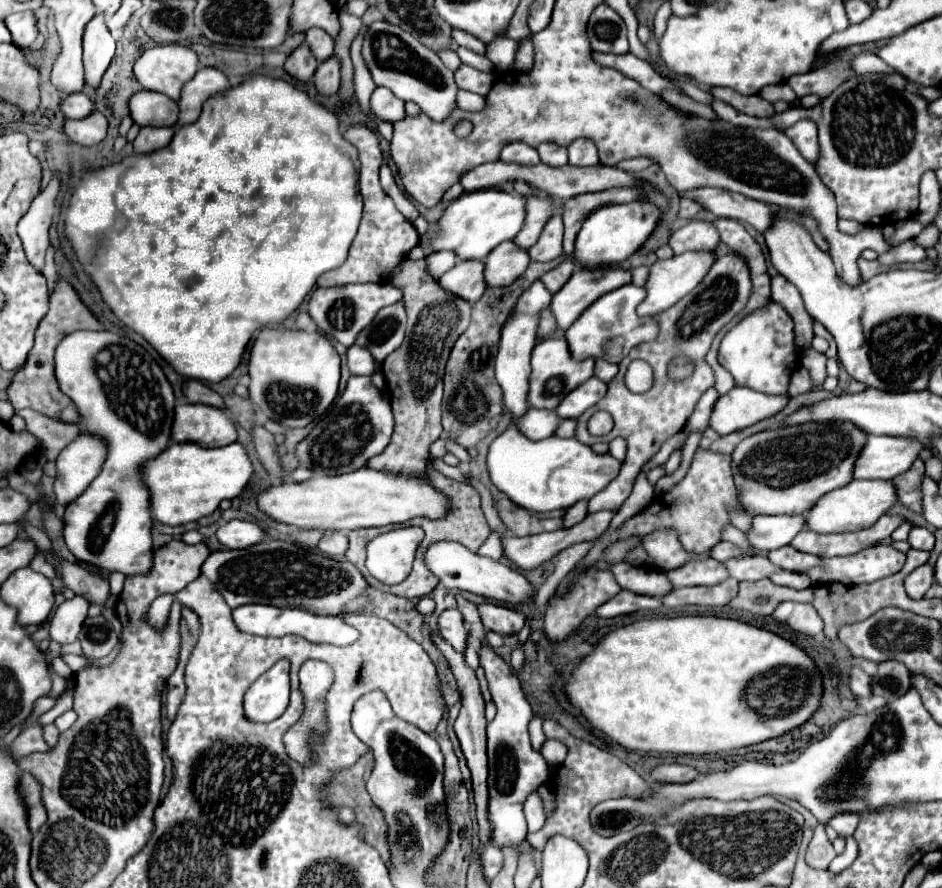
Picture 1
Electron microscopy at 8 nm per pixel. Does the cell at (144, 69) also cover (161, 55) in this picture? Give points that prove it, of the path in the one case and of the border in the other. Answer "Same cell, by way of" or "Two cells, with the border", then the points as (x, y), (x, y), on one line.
Same cell, by way of (153, 59)

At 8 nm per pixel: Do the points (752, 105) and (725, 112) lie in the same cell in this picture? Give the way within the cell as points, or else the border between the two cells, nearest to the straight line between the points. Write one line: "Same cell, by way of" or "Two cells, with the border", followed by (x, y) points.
Two cells, with the border (714, 99), (723, 100), (736, 108), (736, 110), (748, 114), (748, 116), (773, 117)

